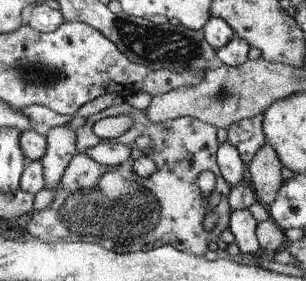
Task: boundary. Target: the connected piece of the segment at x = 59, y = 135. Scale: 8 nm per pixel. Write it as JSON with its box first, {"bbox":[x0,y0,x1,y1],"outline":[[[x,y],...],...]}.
{"bbox":[39,124,77,189],"outline":[[[66,124],[51,127],[45,136],[45,152],[39,159],[43,167],[44,187],[55,189],[70,158],[77,152],[75,131]]]}

